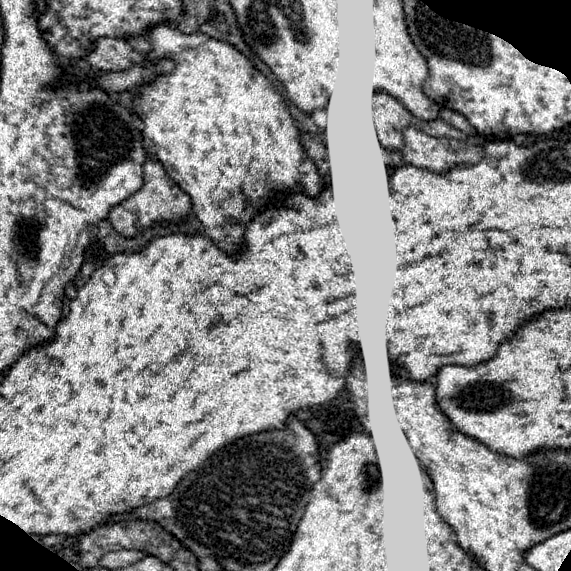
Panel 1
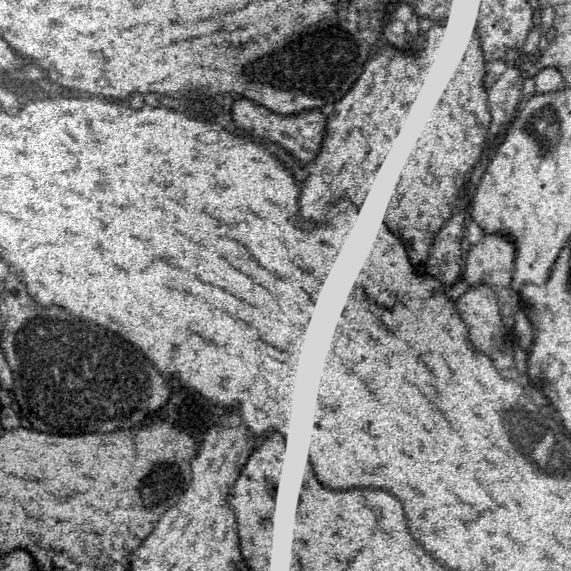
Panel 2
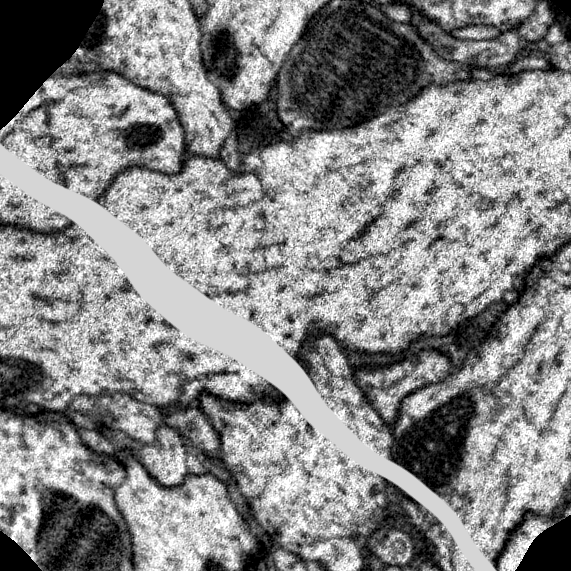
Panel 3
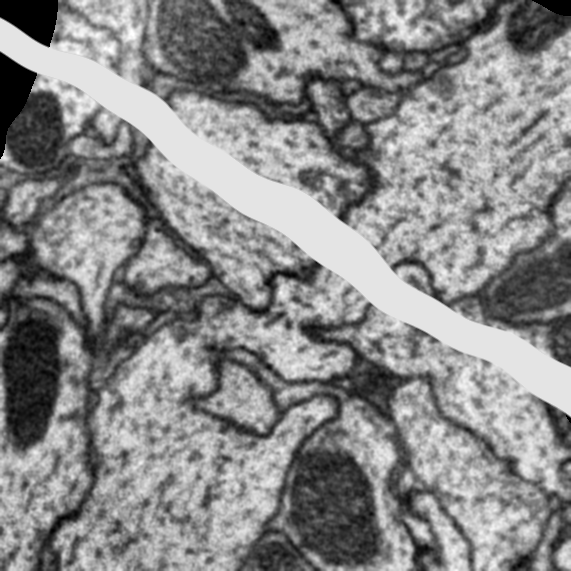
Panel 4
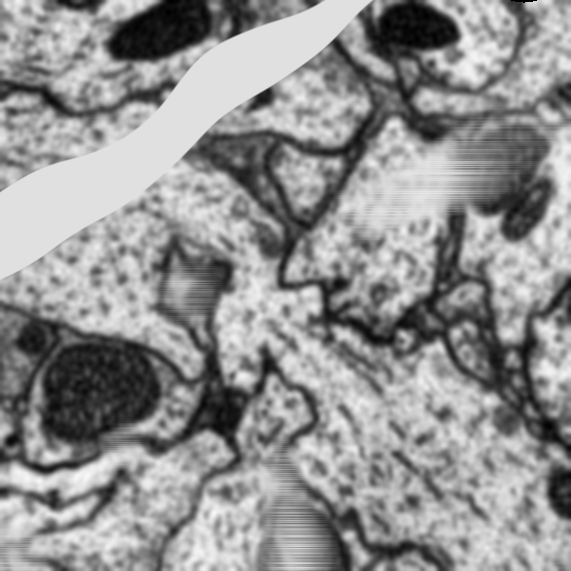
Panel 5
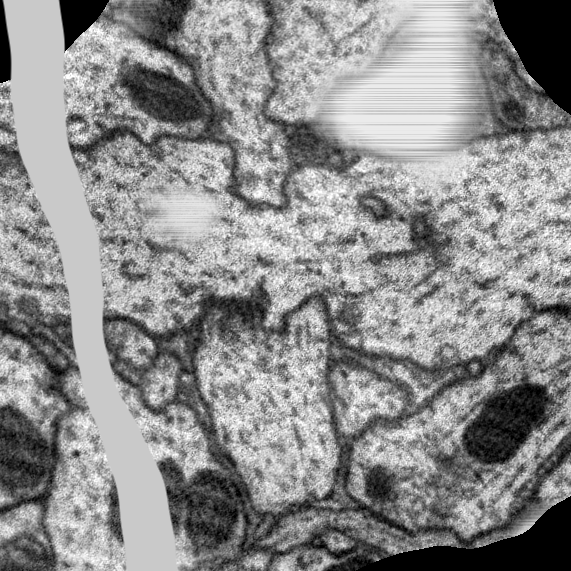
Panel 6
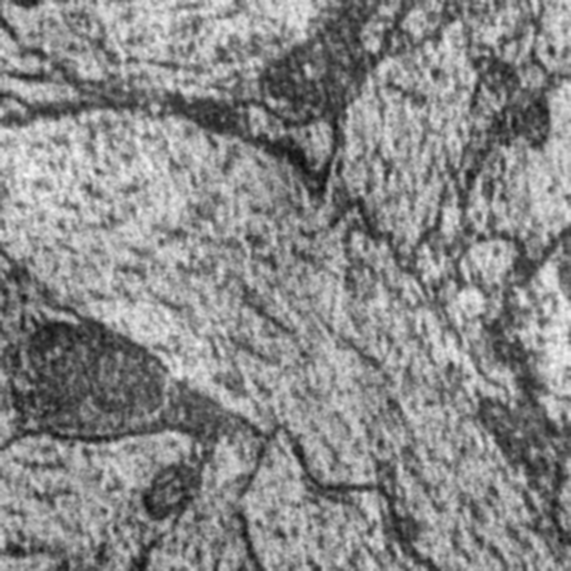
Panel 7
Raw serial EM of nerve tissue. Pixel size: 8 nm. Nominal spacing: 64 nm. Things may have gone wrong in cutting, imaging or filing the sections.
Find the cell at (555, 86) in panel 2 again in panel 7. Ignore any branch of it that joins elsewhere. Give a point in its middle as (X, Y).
(533, 78)

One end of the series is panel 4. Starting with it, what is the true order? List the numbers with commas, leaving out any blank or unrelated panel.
4, 5, 6, 1, 3, 2, 7

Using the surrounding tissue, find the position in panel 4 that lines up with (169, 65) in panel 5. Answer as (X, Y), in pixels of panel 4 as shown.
(70, 369)

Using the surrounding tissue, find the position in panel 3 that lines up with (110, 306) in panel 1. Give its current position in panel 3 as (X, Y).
(463, 277)

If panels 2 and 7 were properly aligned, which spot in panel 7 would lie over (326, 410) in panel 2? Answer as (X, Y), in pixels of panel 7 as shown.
(315, 407)

